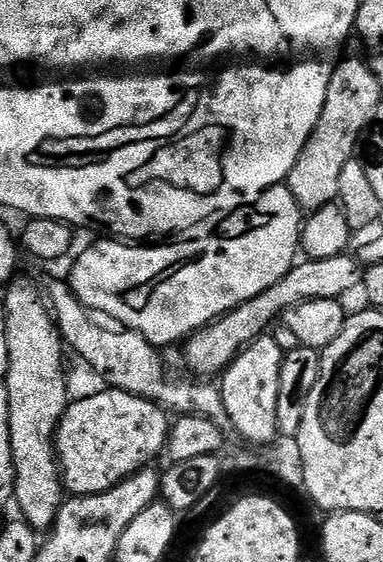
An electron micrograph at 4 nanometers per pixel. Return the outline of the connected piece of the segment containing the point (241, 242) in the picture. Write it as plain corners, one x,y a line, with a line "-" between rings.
288,185
273,186
263,192
252,208
257,211
257,230
245,234
245,238
229,238
229,242
197,242
192,246
150,251
121,249
101,240
78,256
67,281
88,310
114,318
118,327
141,334
153,346
166,348
172,342
184,343
189,335
247,304
247,300
259,296
271,284
279,284
298,261
303,211

